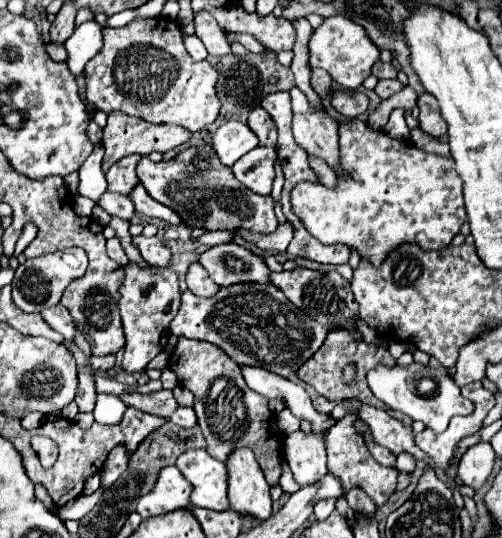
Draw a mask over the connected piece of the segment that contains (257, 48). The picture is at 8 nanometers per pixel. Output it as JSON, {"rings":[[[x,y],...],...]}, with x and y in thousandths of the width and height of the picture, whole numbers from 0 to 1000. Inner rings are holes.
{"rings":[[[448,59],[448,69],[454,80],[462,80],[462,76],[478,76],[494,95],[502,95],[502,99],[518,99],[518,102],[526,102],[526,99],[534,99],[534,91],[510,72],[510,69],[502,69],[502,65],[494,65],[494,61],[458,61]]]}

